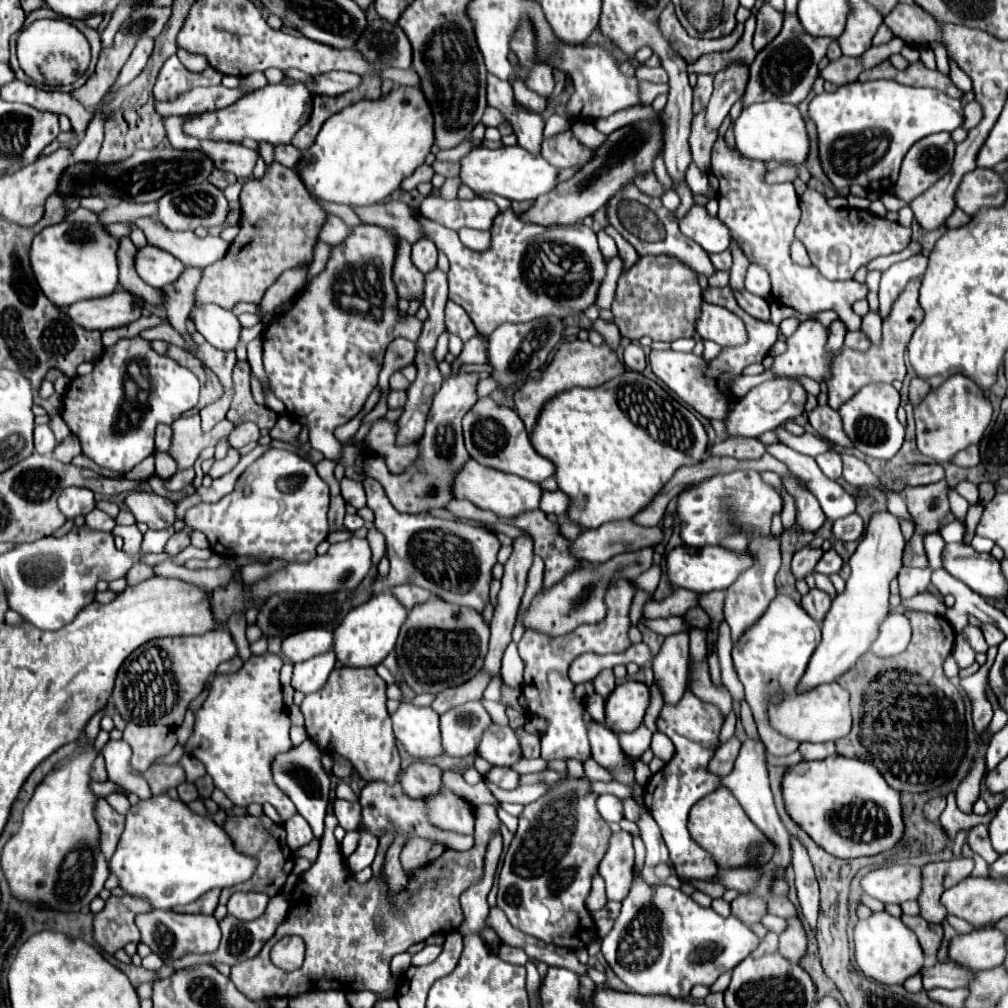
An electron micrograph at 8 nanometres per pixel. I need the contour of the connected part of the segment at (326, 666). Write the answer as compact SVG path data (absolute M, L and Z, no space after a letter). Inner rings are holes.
M323 652L319 656L313 656L311 660L295 664L291 686L295 690L301 690L303 694L317 692L325 686L331 670L335 666L335 652Z

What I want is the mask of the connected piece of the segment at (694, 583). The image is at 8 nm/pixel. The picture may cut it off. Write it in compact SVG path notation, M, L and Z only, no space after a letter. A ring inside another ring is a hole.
M677 546L665 558L665 572L673 588L685 588L697 594L705 594L713 590L727 590L737 580L737 576L751 564L753 564L753 558L747 552L743 554L729 552L719 546L707 546L707 548Z

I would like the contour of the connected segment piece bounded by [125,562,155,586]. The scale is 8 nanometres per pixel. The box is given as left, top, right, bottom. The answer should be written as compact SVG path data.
M139 562L139 564L135 564L135 568L131 568L131 570L127 572L125 578L127 578L127 586L135 586L135 584L139 584L139 582L151 578L151 576L155 576L153 570L151 570L151 566Z

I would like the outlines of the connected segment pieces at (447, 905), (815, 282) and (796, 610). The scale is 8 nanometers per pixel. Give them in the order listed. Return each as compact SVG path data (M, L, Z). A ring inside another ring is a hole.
M493 805L478 806L475 817L475 846L469 852L445 850L433 864L415 874L407 890L403 890L391 906L383 874L381 880L371 878L367 884L357 884L353 880L353 874L341 858L340 844L333 836L333 810L329 810L325 816L325 836L321 840L319 858L299 878L289 904L289 916L263 946L259 956L231 968L231 980L237 990L255 1002L271 996L291 998L313 990L369 990L377 994L377 1000L391 998L393 976L389 972L389 960L431 934L449 934L463 924L459 896L471 884L481 882L489 840L501 828L497 808ZM379 922L385 926L383 934L375 930L375 924ZM287 934L299 934L305 942L305 962L293 972L285 972L269 960L273 944Z
M719 136L713 144L711 150L711 172L717 176L719 180L719 220L725 222L725 226L731 230L731 238L741 246L743 254L749 258L749 262L759 264L761 268L765 268L771 276L771 284L773 284L773 298L783 304L789 306L801 314L815 314L815 312L823 312L823 310L835 310L837 316L845 322L848 331L859 330L862 318L853 312L853 302L861 300L867 296L869 288L867 284L859 284L857 280L845 280L845 282L831 282L825 276L819 276L819 270L815 266L811 268L803 268L797 266L791 256L789 256L789 246L795 238L795 226L799 222L801 210L799 210L799 198L795 194L795 188L791 182L785 184L767 184L765 178L765 162L759 160L751 160L747 156L743 156L737 148L727 146L725 138Z
M777 594L775 600L769 604L767 612L751 628L743 632L739 642L733 644L733 666L745 688L745 700L749 702L753 710L763 744L775 756L787 756L795 752L799 742L787 740L785 736L769 728L767 700L771 698L777 702L779 696L773 696L773 694L779 688L783 688L785 692L795 692L819 640L821 640L819 624L811 620L811 616L807 616L807 612L799 604L795 604L795 600L791 600L785 594Z

